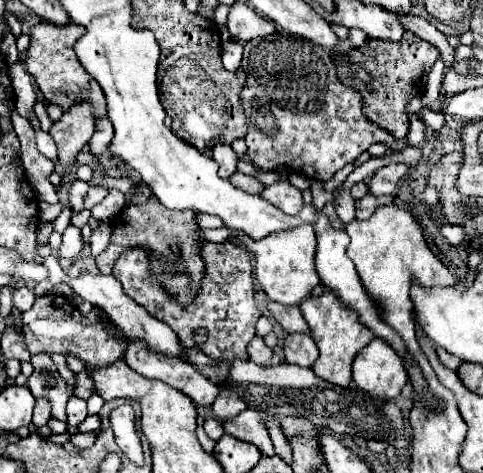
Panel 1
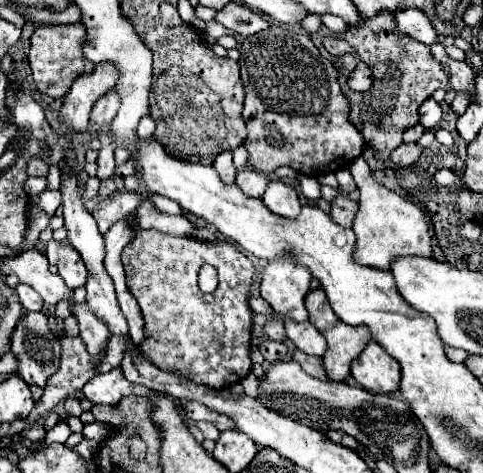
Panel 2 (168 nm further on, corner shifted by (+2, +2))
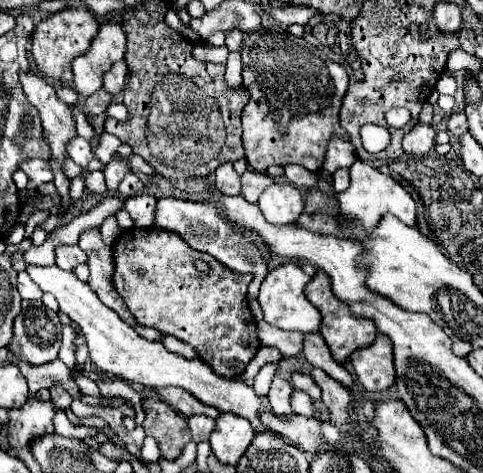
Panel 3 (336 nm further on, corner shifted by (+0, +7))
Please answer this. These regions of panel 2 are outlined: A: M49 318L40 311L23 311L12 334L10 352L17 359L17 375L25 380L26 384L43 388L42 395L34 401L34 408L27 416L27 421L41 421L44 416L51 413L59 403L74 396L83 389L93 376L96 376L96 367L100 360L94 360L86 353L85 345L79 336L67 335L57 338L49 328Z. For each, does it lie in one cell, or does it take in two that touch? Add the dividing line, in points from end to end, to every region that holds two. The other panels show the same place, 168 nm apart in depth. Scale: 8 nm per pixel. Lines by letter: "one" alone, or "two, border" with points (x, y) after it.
A: two, border (60, 339), (59, 365), (44, 383), (43, 388)

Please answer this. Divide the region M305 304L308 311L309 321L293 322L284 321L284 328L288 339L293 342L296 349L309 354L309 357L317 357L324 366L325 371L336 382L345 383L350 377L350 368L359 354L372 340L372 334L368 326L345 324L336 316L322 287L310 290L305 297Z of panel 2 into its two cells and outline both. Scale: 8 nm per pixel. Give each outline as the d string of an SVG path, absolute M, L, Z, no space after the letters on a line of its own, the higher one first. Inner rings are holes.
M322 287L310 290L305 297L305 304L311 325L319 330L319 333L325 337L327 342L325 355L320 358L321 365L324 366L333 384L336 384L336 382L345 383L347 378L350 377L352 362L359 357L368 342L372 340L370 329L368 326L345 324L343 320L338 318L333 309L331 309Z
M284 321L283 323L288 339L293 342L296 349L309 354L309 357L317 357L319 360L324 357L327 342L319 330L311 325L310 321Z

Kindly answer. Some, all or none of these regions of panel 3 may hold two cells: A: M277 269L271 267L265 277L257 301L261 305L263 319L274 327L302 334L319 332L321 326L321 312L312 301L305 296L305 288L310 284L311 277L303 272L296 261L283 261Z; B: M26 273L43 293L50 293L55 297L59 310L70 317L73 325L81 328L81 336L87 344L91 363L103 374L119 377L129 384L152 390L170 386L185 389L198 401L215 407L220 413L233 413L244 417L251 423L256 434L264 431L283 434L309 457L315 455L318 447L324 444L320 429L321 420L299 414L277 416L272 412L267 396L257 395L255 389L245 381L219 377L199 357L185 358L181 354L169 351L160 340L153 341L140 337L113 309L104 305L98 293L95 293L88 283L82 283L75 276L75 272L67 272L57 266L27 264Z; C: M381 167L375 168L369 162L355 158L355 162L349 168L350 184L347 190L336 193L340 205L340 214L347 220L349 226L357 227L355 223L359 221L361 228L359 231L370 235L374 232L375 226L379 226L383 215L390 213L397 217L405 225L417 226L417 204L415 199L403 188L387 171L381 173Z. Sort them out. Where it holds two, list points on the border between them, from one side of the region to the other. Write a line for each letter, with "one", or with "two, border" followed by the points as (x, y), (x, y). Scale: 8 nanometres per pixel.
A: one
B: two, border (271, 412), (264, 411), (260, 415), (262, 422), (270, 431)
C: one

